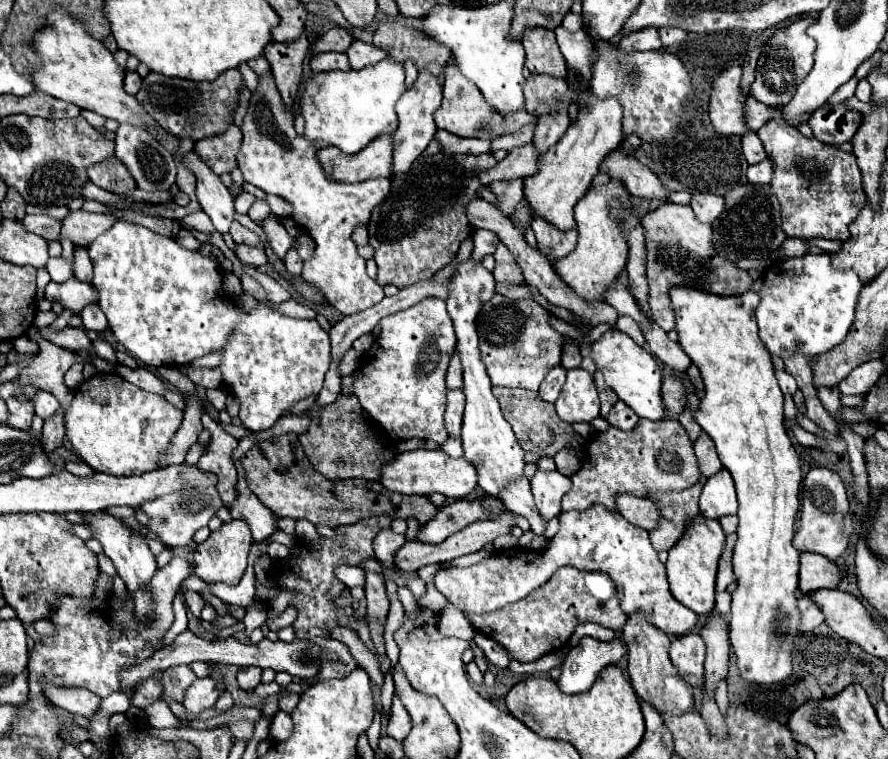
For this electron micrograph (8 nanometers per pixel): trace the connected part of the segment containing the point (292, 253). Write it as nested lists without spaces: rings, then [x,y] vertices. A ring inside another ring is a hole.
[[[291,246],[289,248],[289,252],[287,252],[287,256],[283,258],[283,262],[285,262],[285,266],[287,266],[287,270],[291,272],[291,274],[301,274],[301,268],[303,268],[303,260],[299,258],[299,254],[297,254],[297,248],[295,246]]]

